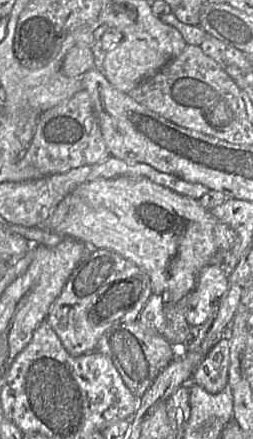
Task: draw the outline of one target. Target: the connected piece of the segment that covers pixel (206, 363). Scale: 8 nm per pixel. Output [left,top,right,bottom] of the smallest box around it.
[190,338,230,394]

